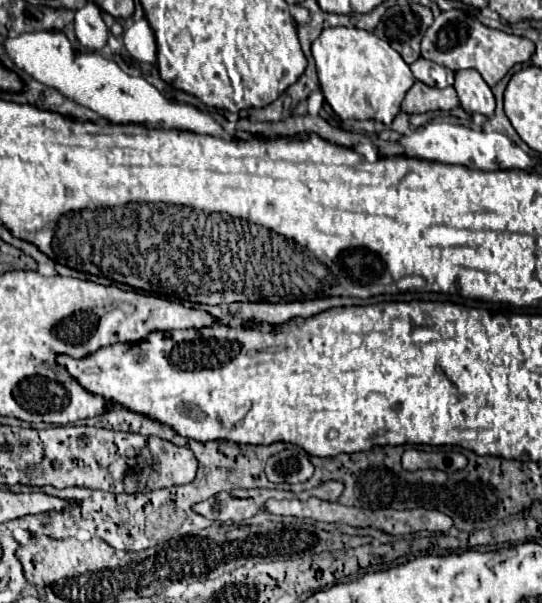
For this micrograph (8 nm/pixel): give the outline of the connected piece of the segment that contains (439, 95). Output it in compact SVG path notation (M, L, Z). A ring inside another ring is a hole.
M415 83L403 103L401 103L401 111L405 113L425 113L425 111L449 111L453 107L459 105L459 99L457 99L457 93L453 87L445 87L445 89L439 89L439 87L427 87L425 83Z

